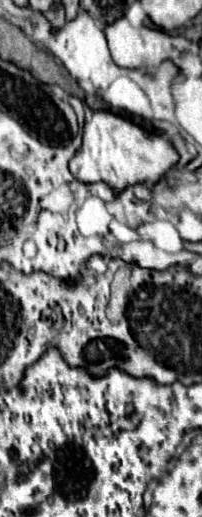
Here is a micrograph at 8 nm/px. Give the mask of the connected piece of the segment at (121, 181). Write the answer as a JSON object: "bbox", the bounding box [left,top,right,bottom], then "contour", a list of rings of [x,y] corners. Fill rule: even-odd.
{"bbox":[69,110,179,192],"contour":[[[95,110],[83,124],[83,146],[71,158],[69,170],[81,182],[105,182],[115,192],[141,182],[157,182],[179,160],[175,148],[161,134],[145,132],[137,124],[107,110]]]}

